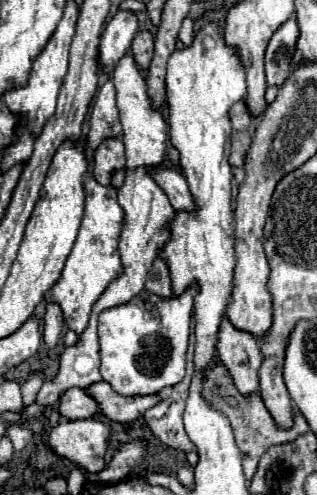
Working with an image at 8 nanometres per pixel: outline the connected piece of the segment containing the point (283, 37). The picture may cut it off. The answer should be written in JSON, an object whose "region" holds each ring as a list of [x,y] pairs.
{"region":[[[290,18],[270,38],[268,48],[266,48],[266,82],[268,82],[268,86],[282,86],[282,82],[288,78],[298,34],[300,34],[298,24],[294,18]]]}

